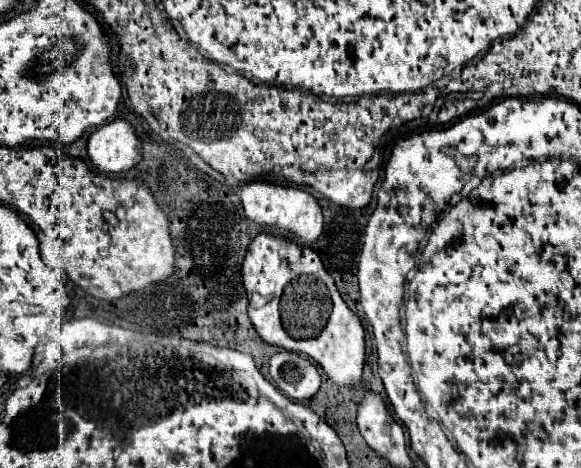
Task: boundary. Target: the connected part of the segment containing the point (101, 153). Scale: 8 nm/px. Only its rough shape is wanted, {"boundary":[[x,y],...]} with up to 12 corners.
{"boundary":[[114,119],[90,135],[98,171],[140,163],[142,141],[130,121]]}

